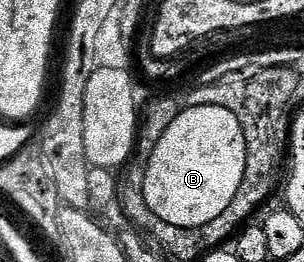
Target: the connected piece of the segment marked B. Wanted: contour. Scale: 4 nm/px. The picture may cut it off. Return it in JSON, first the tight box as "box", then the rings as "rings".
{"box":[144,106,246,228],"rings":[[[186,106],[168,126],[146,164],[144,198],[148,210],[177,228],[203,228],[211,224],[236,198],[246,169],[244,130],[224,106]]]}

